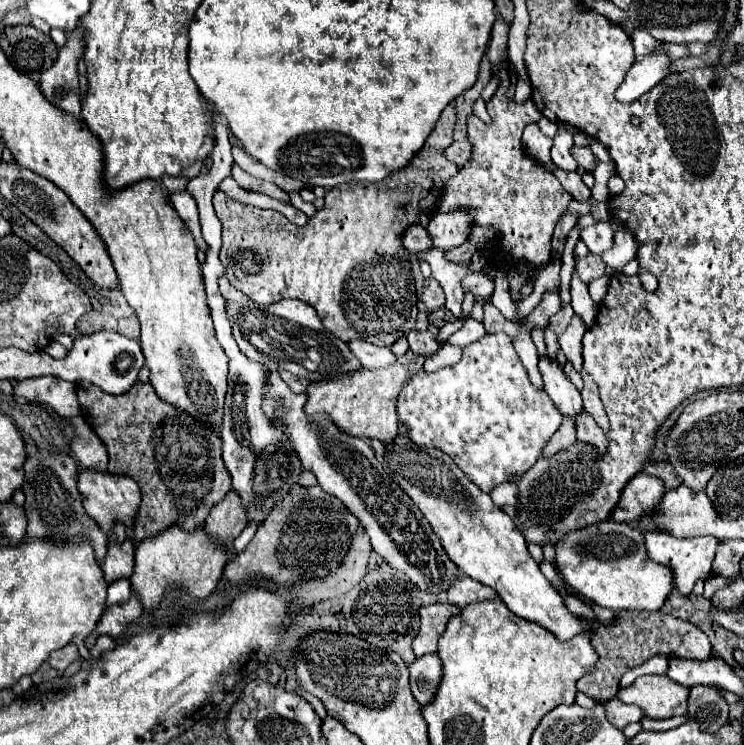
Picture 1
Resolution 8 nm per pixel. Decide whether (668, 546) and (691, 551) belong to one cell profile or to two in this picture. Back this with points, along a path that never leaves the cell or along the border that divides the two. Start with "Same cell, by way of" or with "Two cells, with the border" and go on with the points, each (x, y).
Same cell, by way of (685, 547)

